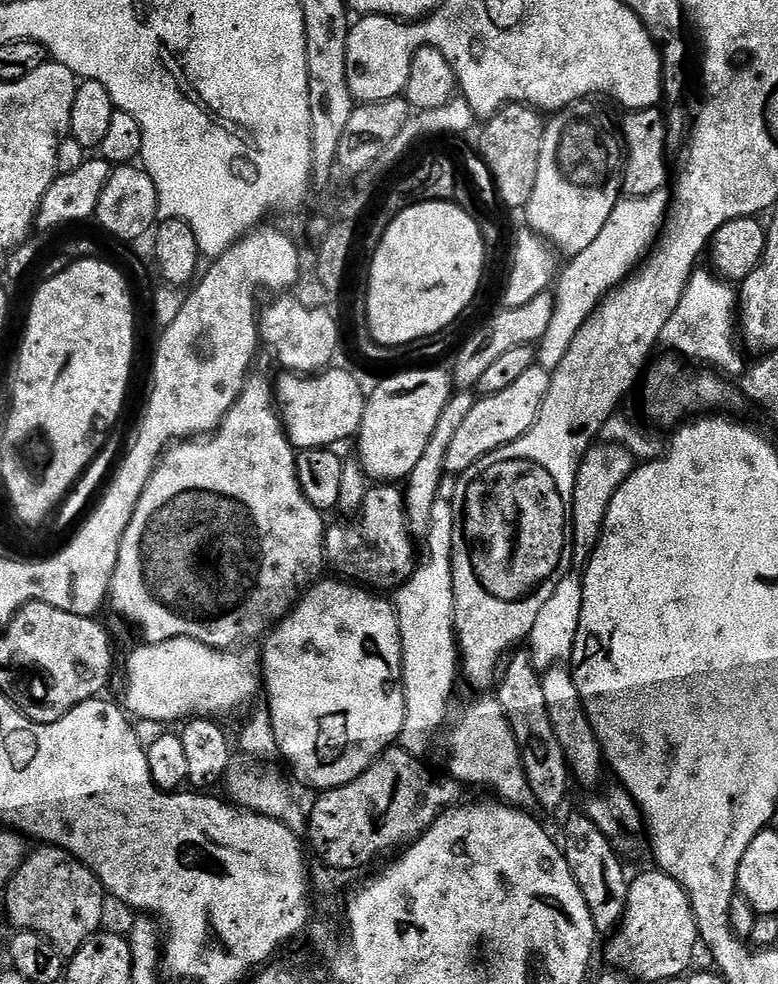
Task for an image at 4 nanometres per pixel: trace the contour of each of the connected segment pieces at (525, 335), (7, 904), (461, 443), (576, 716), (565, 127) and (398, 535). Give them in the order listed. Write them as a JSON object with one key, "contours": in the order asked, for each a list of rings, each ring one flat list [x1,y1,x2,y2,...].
{"contours":[[[548,292,538,294,526,306,517,308,505,307,504,312,500,312,485,328,480,328,464,345,460,348,460,353,456,356,456,372,454,368,454,384,460,390,475,389,478,378,489,368,495,360,509,350,514,350,518,346,536,346,540,339,544,337,546,326,550,324,552,317,552,306,554,300]],[[51,846,37,848,40,848,37,852,29,851,25,855,14,878,8,883,8,887,3,889,4,908,8,911,8,920,13,924,13,929,42,934,61,954,71,954,101,931,106,892,96,875,68,852]],[[533,366,506,390,501,390,493,396,477,399,474,410,470,410,466,422,462,422,462,426,458,426,458,434,454,434,454,442,450,442,450,446,446,450,445,473,459,474,470,470,470,466,474,466,474,462,478,462,486,454,514,442,522,434,526,434,538,418,540,407,546,398,549,379,550,374,544,368]],[[557,666,543,673,540,682,542,698,545,699,545,708,550,714,552,729,560,749,564,752,564,758,568,761,571,775,578,783,592,788,599,782,600,775,606,772,606,761,599,744,596,743,596,735,592,733,592,727,585,719,581,698,572,680,572,672,566,669,567,667]],[[587,99,568,104,545,123,542,150,538,158,538,178,534,182,534,194,526,209,527,227,547,241,557,253,560,251,564,258,582,254,582,250,586,250,586,246,598,238,602,226,606,226,606,218,614,214,614,206,622,199,624,192,626,149,617,121,615,124,608,117,606,109,592,103,596,102]],[[380,482,369,487,359,511,347,522,349,524,336,524,333,528,331,525,325,531,323,563,328,563,341,581,351,582,380,594,395,593,396,589,411,578,417,565,414,556,412,560,414,536,408,526,403,491,392,482]]]}

